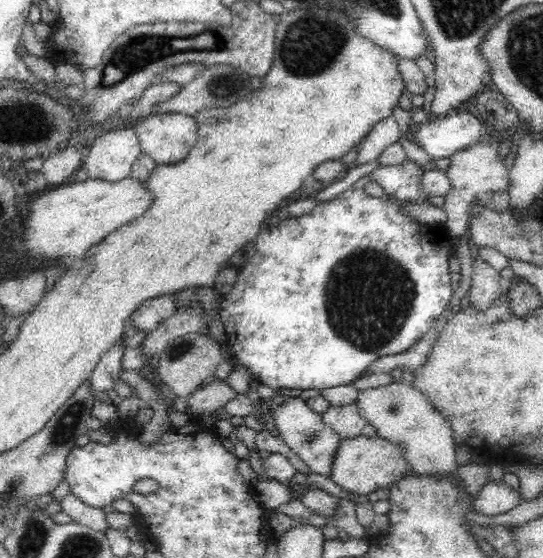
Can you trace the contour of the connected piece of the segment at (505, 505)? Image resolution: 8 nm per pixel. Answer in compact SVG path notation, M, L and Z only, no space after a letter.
M491 479L478 493L474 509L481 514L495 516L507 513L521 503L518 489L510 486L503 479L499 481Z

